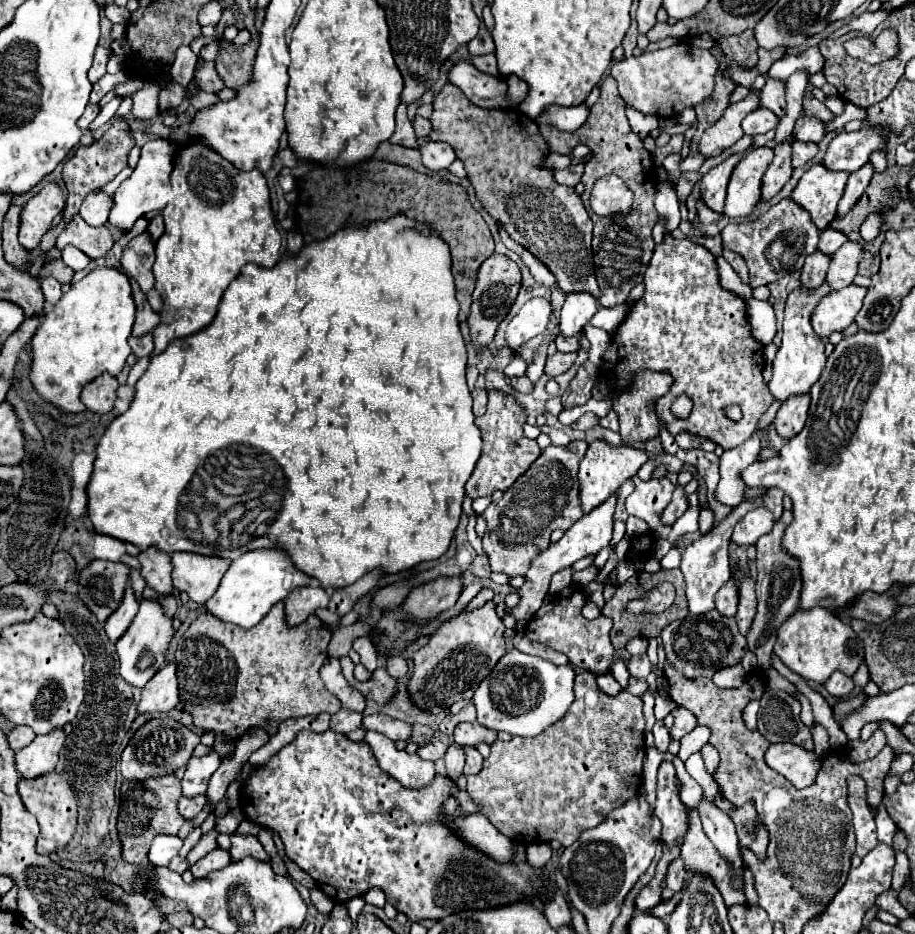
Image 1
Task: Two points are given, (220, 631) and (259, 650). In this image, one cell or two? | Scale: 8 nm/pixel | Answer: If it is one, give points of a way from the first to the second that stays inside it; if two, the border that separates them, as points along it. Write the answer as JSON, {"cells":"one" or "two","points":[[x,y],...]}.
{"cells":"one","points":[[232,645]]}

